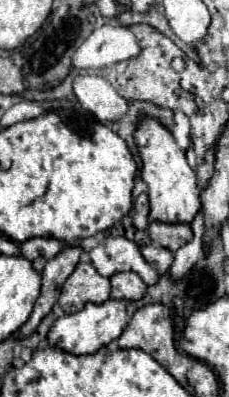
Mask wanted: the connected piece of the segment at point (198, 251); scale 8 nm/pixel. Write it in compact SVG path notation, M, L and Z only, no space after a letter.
M200 211L194 221L190 223L194 237L192 241L188 241L186 245L182 245L176 253L174 253L174 263L170 267L170 275L174 279L182 279L182 275L186 275L186 271L190 271L190 267L204 255L204 213Z

